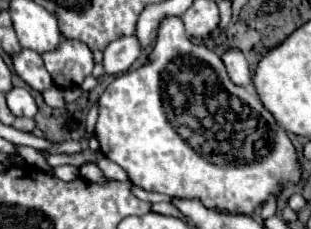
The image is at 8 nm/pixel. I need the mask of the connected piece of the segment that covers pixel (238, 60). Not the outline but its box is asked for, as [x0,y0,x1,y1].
[222,49,252,85]

